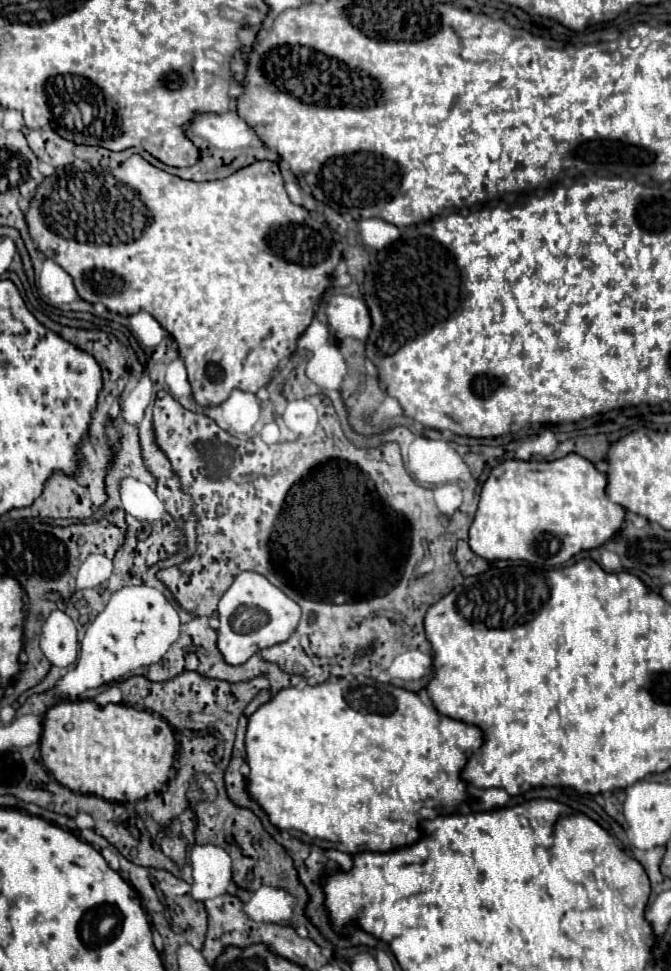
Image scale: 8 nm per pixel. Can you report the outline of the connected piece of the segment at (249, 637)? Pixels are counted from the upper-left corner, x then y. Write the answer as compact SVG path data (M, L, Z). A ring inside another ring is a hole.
M243 571L219 601L219 639L217 647L229 665L241 665L257 651L283 643L291 637L301 617L301 607L281 589L271 585L255 571Z

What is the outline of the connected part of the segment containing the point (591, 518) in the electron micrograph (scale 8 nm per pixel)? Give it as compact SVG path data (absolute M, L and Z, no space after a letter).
M569 453L555 461L501 461L491 469L481 487L479 507L469 527L469 547L487 561L521 559L543 567L559 567L581 551L589 551L607 543L623 525L625 509L605 497L607 477L599 473L591 461L577 453Z

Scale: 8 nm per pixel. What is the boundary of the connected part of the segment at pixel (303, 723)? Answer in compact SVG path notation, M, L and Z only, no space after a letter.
M339 677L337 681L325 681L319 685L305 685L303 689L287 687L281 689L275 697L271 697L267 703L259 705L259 709L249 717L247 723L247 735L245 735L245 759L249 765L249 777L247 777L247 795L259 803L259 807L267 813L269 821L281 829L291 833L303 843L313 843L323 849L337 849L349 855L361 853L361 851L395 851L405 845L415 843L421 833L419 833L419 823L421 819L433 819L439 815L453 813L459 803L469 799L465 791L465 783L461 779L461 771L471 755L471 751L465 749L479 749L483 743L483 733L479 727L467 725L463 721L445 717L437 713L433 707L428 693L425 689L411 693L407 689L389 685L389 683L379 683L369 677Z

